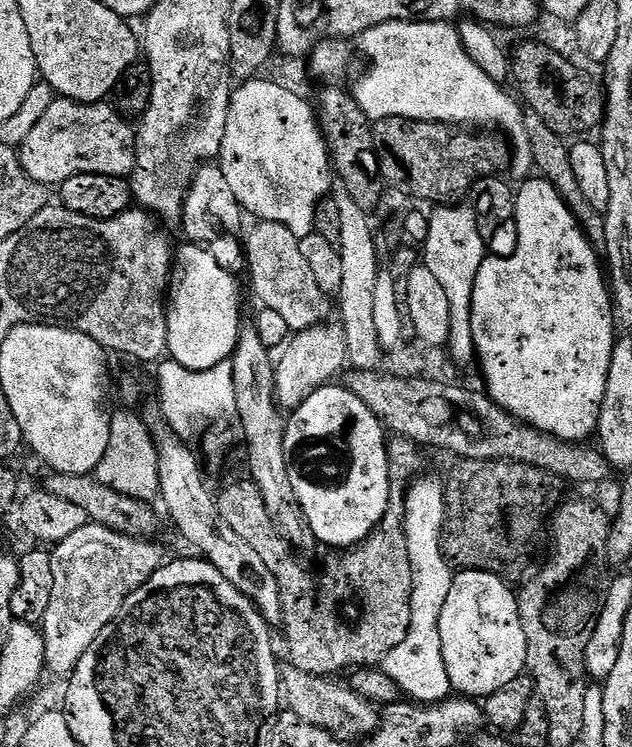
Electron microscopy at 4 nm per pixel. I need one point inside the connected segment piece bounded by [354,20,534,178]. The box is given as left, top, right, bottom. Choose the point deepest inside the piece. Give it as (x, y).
(416, 70)

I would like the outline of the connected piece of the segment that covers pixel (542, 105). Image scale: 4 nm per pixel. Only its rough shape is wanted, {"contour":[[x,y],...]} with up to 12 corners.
{"contour":[[536,40],[510,52],[519,95],[565,138],[599,129],[606,93]]}

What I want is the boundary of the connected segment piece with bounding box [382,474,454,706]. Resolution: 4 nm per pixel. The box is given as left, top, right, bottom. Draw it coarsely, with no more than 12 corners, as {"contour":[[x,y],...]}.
{"contour":[[444,485],[404,497],[410,630],[382,670],[425,706],[454,689],[440,619],[454,569],[440,549]]}

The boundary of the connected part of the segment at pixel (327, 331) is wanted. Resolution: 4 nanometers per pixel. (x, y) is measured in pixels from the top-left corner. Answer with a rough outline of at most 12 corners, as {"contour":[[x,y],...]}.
{"contour":[[343,324],[295,333],[274,360],[276,403],[296,409],[345,371]]}

